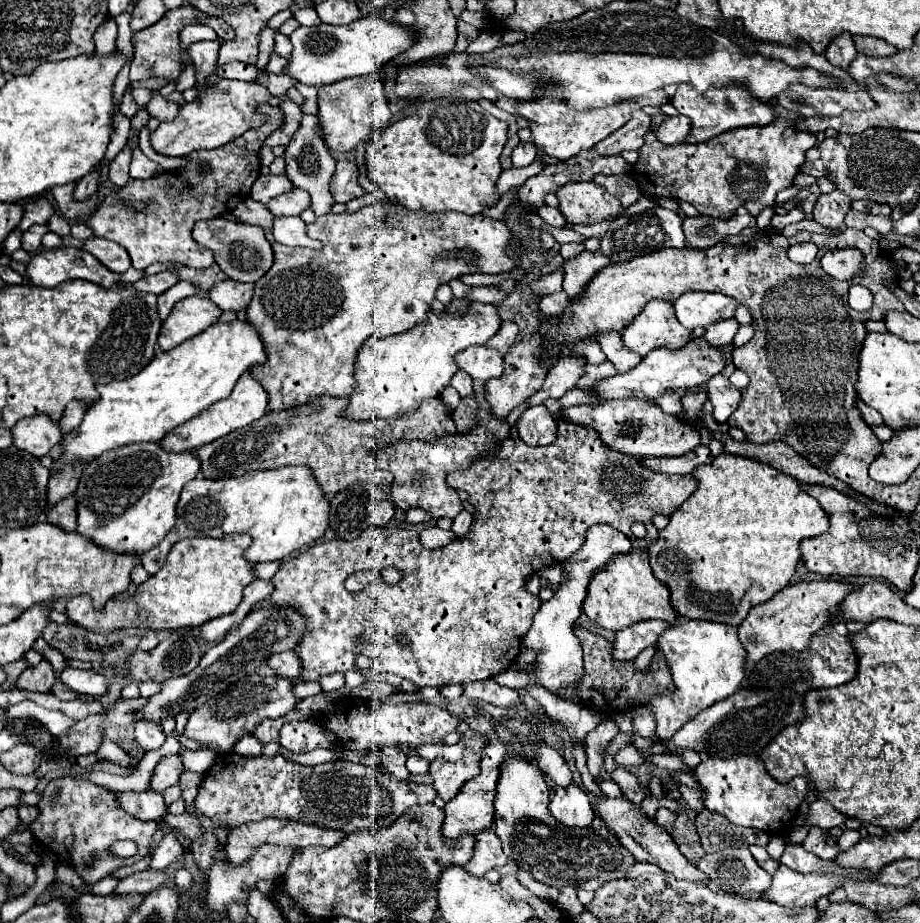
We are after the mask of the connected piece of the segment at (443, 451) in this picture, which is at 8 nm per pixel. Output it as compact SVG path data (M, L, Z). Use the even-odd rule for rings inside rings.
M479 409L477 411L479 425L467 433L453 433L445 435L437 441L391 441L377 453L377 467L391 471L395 475L391 485L391 499L393 503L409 511L413 507L421 507L433 515L433 519L441 517L457 517L463 509L457 491L447 491L445 477L449 471L465 469L465 465L471 465L481 453L489 451L499 443L501 439L507 439L511 433L511 425L505 419L499 419L491 409Z

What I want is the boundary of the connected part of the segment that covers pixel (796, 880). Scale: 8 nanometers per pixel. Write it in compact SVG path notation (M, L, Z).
M779 865L779 869L773 875L771 889L761 893L761 899L773 901L783 907L815 907L815 901L819 897L829 895L837 885L843 885L845 879L841 877L829 877L829 875L817 875L817 873L793 873L785 865Z

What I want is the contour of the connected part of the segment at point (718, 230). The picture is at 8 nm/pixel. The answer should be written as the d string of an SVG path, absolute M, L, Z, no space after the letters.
M741 209L741 217L729 221L713 221L709 217L687 217L683 221L683 231L691 249L707 249L723 241L727 235L741 233L747 227L757 227L753 215L747 209Z

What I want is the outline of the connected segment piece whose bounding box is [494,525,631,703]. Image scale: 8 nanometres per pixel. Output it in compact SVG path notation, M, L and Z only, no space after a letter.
M595 525L595 527L591 527L587 531L587 541L577 551L577 555L573 555L569 561L563 563L567 579L555 591L553 599L549 599L547 603L543 603L539 607L539 611L535 613L531 631L523 637L523 645L537 653L535 669L531 673L509 669L505 673L503 671L496 675L494 680L501 686L511 688L512 685L525 685L525 687L529 687L529 685L543 685L549 693L557 695L559 699L579 703L577 685L579 685L581 677L585 675L585 671L583 671L583 649L581 649L579 639L573 633L575 619L581 613L581 605L583 605L583 599L585 599L587 585L589 585L593 569L603 567L603 565L609 563L611 557L629 553L629 551L631 551L631 541L621 531L617 531L617 529L609 527L609 525Z

